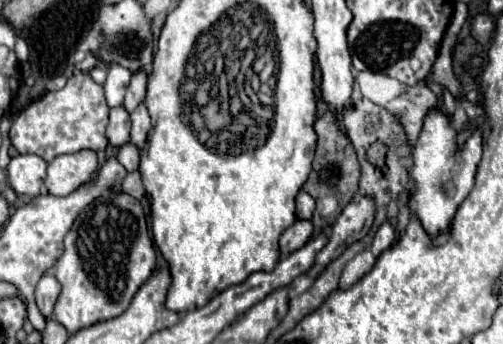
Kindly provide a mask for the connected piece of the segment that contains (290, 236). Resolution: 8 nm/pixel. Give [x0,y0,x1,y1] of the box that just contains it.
[280,221,314,255]

